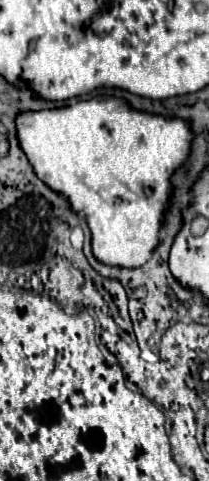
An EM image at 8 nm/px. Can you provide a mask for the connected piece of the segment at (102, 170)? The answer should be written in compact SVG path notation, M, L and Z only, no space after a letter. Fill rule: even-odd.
M79 101L65 109L29 111L19 115L17 135L37 177L53 187L53 191L65 193L73 211L85 217L93 233L93 253L99 261L107 265L139 267L149 259L153 247L159 243L161 217L169 205L169 177L187 160L193 139L193 133L183 119L129 111L129 107L121 107L121 103L105 105L103 101ZM39 143L47 143L47 149L39 149Z

